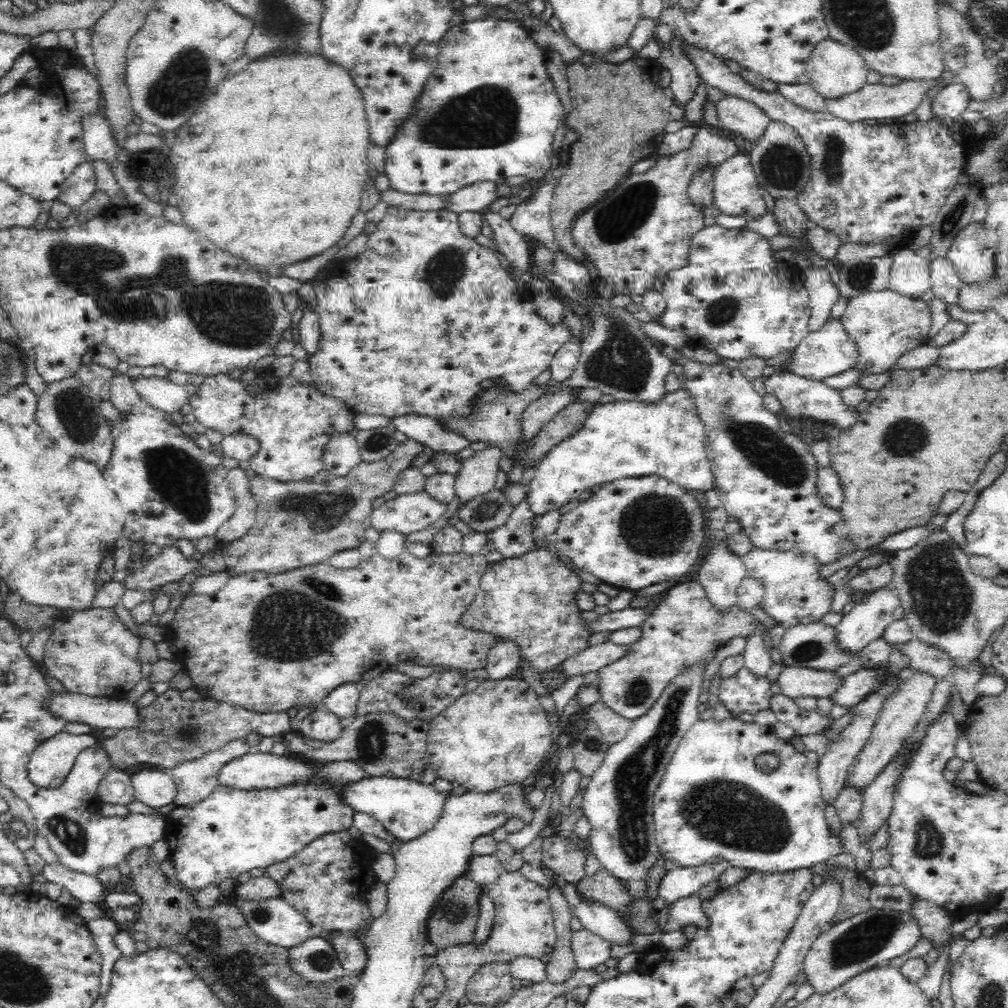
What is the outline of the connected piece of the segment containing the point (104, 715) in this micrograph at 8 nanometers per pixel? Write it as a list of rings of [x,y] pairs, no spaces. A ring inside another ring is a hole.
[[[55,694],[50,700],[50,713],[69,722],[90,724],[96,730],[122,730],[142,723],[140,709],[122,699],[106,699],[80,694]]]

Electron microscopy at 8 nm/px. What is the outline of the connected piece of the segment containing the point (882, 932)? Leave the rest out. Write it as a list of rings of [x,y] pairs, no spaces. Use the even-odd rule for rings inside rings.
[[[870,907],[870,910],[842,920],[820,933],[803,961],[802,971],[814,992],[823,995],[861,972],[906,954],[920,938],[918,923],[908,911],[876,910]]]

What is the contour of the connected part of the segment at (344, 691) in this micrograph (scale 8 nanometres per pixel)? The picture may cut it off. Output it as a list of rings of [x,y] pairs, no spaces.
[[[342,684],[328,694],[323,709],[332,712],[342,724],[346,724],[358,716],[360,691],[357,684]]]

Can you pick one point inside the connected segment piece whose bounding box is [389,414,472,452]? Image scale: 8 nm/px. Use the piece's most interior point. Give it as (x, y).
(428, 431)

